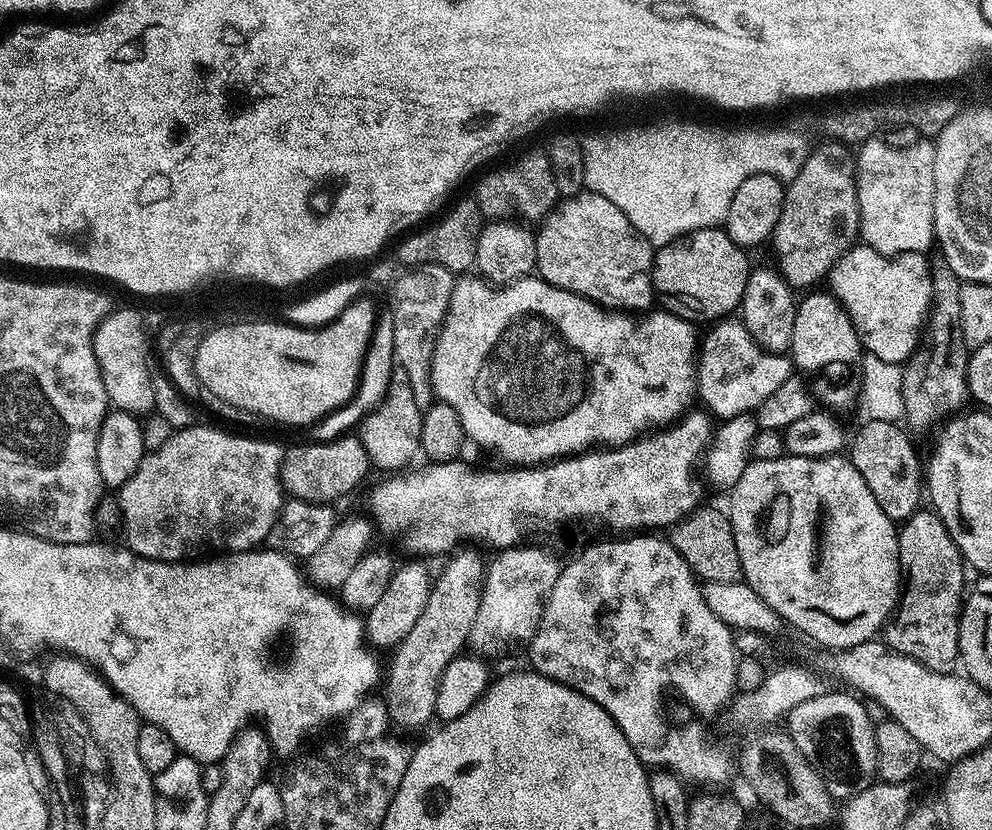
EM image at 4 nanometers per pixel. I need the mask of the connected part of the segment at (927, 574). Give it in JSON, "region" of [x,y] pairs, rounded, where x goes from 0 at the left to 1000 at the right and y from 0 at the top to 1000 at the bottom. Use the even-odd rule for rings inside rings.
{"region":[[[924,614],[905,636],[909,707],[903,731],[889,758],[889,770],[896,781],[921,793],[921,798],[938,807],[959,811],[968,788],[968,734],[974,717],[974,676],[943,616],[931,616]]]}

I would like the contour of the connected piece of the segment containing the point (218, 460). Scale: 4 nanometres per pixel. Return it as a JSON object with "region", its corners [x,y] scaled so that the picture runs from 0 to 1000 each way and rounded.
{"region":[[[183,516],[174,519],[165,537],[146,548],[139,566],[120,589],[119,601],[125,620],[123,642],[128,659],[152,675],[184,676],[201,660],[215,660],[215,666],[248,665],[265,657],[278,631],[288,594],[282,580],[282,563],[287,541],[274,530],[237,525],[222,516]]]}

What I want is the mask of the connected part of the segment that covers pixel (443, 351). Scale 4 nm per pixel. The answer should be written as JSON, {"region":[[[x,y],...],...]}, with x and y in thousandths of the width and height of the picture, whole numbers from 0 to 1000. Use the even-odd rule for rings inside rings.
{"region":[[[468,330],[461,336],[460,343],[456,347],[454,369],[438,417],[435,475],[443,486],[454,489],[458,499],[462,499],[469,527],[475,534],[477,530],[482,539],[493,540],[498,548],[505,549],[508,553],[505,555],[512,561],[543,561],[571,549],[588,547],[602,537],[636,535],[638,530],[658,518],[682,510],[699,490],[698,481],[701,483],[704,477],[704,400],[702,405],[701,398],[703,399],[699,387],[690,386],[678,376],[657,373],[642,383],[632,376],[607,371],[598,361],[592,361],[575,349],[567,349],[544,336],[540,330],[507,345],[497,345],[480,330]]]}

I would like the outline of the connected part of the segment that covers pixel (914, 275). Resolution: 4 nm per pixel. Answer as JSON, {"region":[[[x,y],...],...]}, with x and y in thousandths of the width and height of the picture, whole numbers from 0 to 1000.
{"region":[[[867,292],[850,304],[835,329],[834,346],[853,373],[872,425],[884,428],[892,436],[910,440],[923,423],[940,366],[935,311],[930,304],[890,308]]]}

